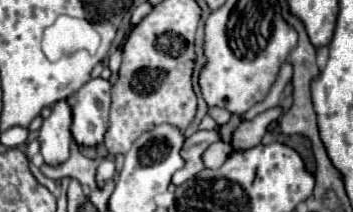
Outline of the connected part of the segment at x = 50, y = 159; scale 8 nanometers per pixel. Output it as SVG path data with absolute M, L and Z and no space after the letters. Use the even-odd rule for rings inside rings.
M59 101L53 105L53 113L43 121L39 129L41 155L47 165L61 165L69 159L71 147L71 107L67 101Z

